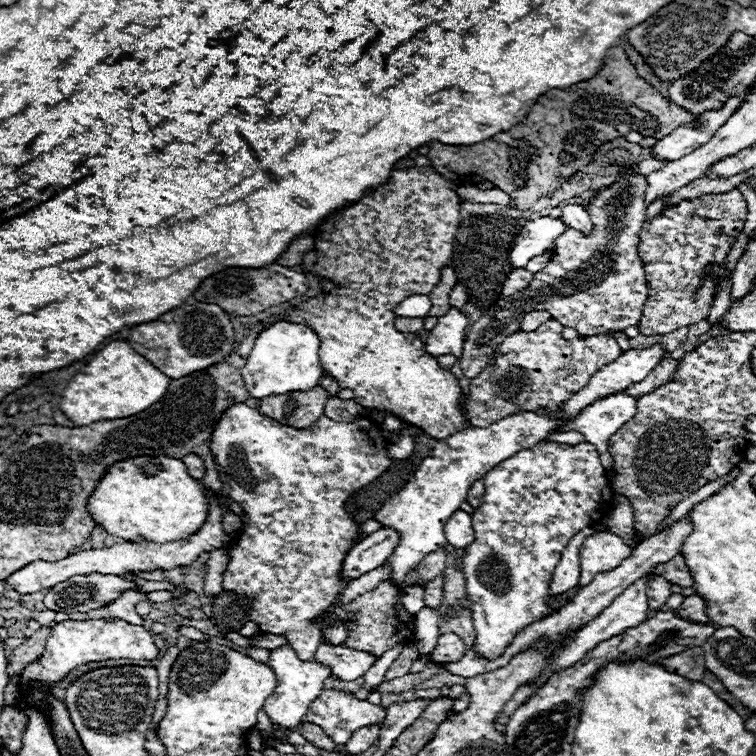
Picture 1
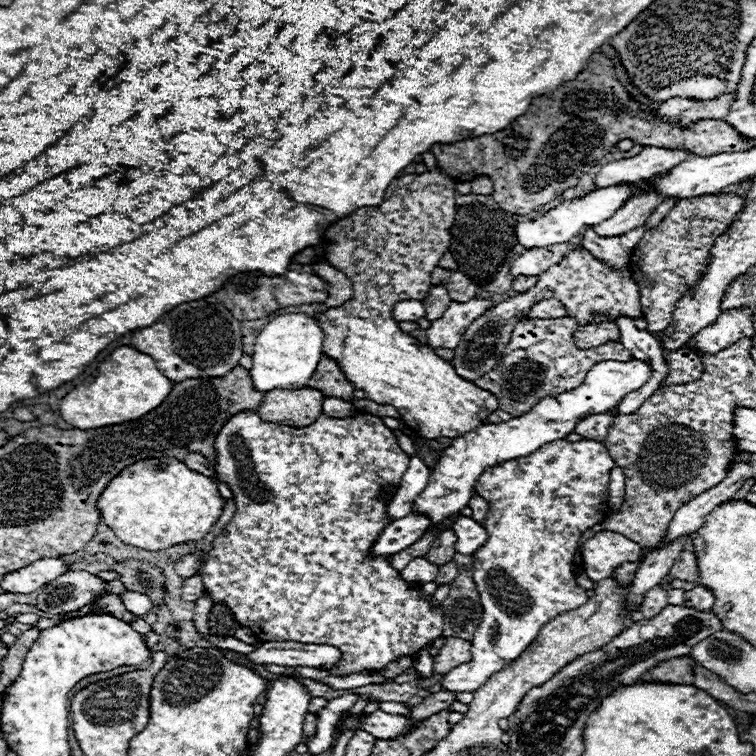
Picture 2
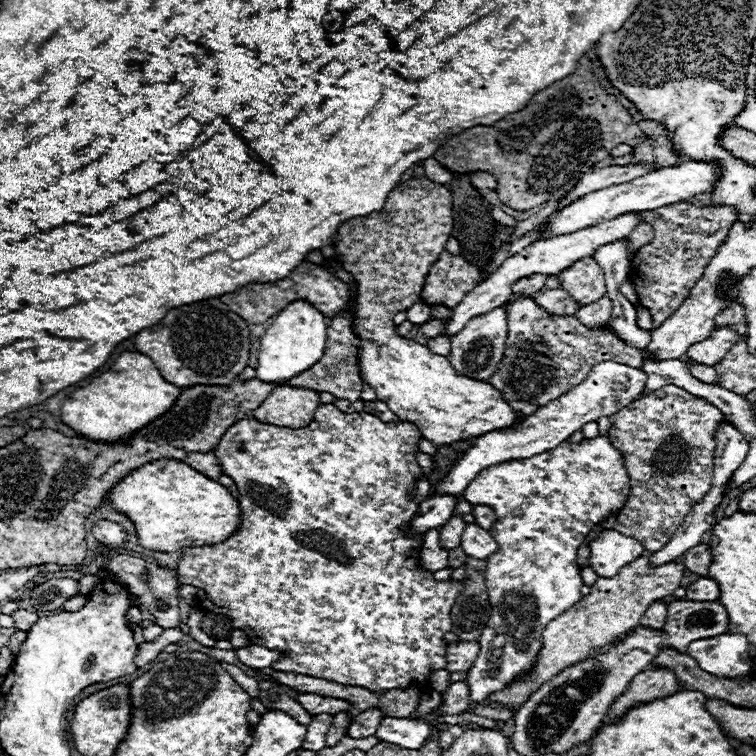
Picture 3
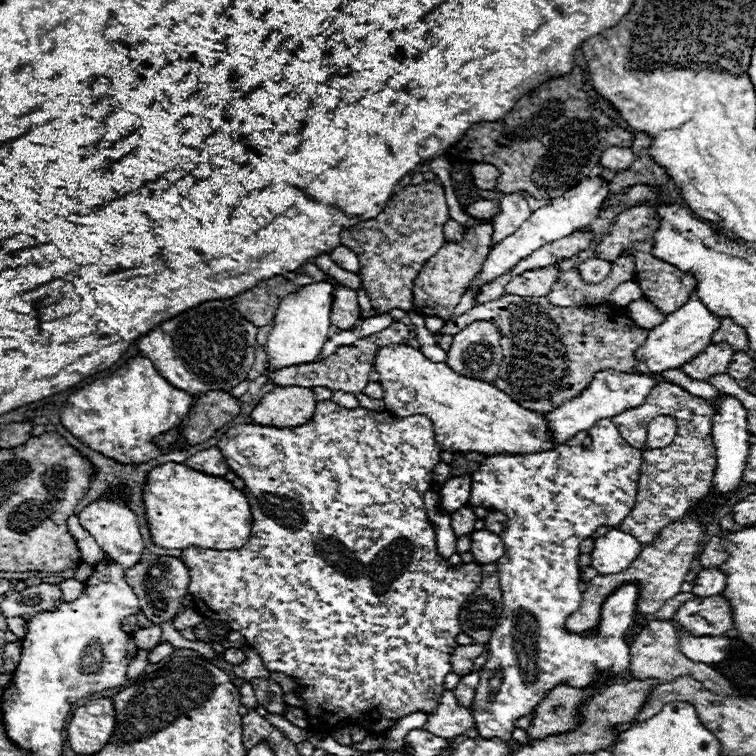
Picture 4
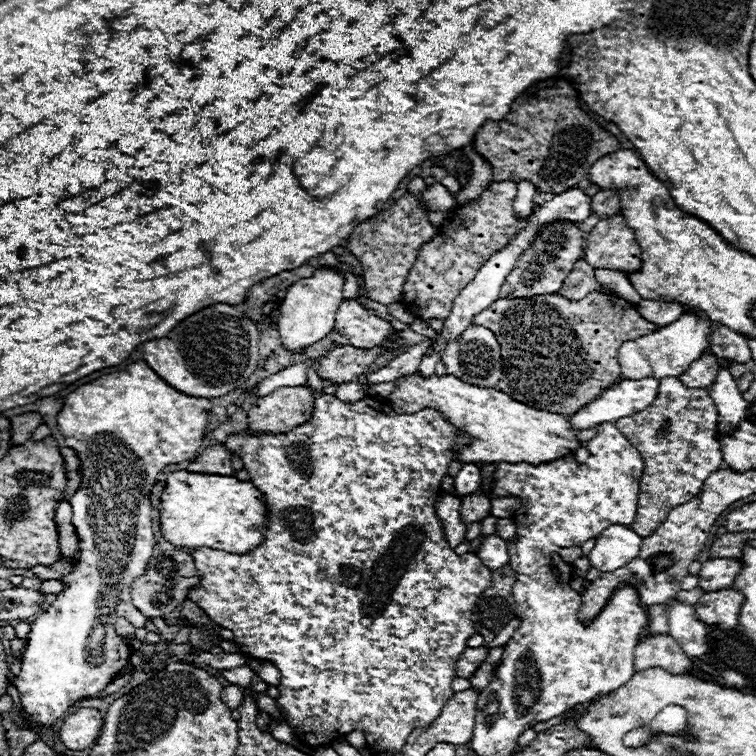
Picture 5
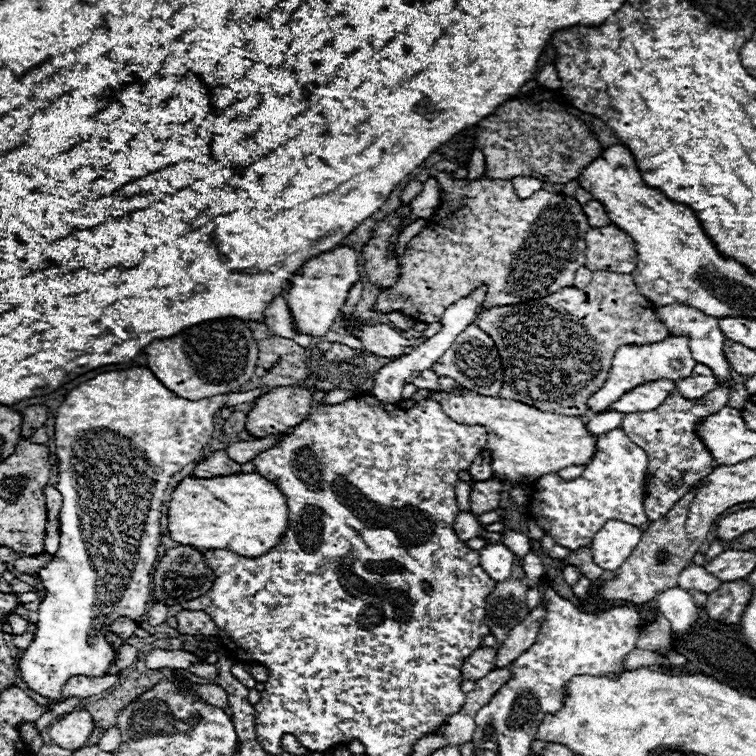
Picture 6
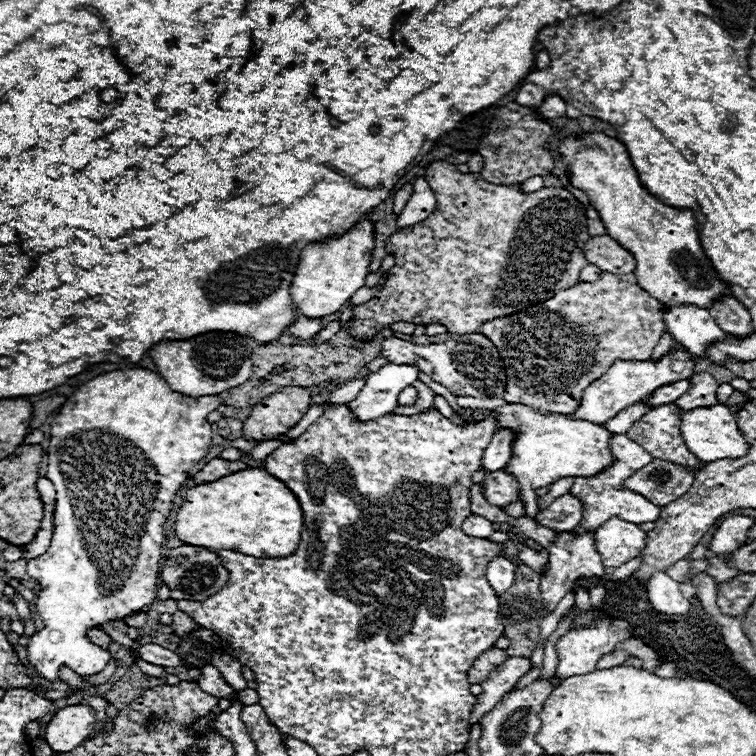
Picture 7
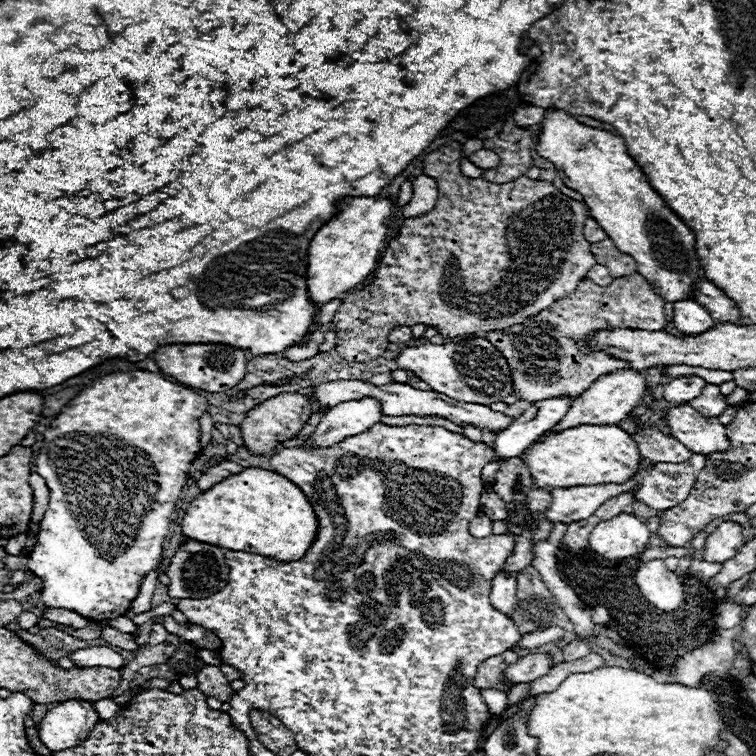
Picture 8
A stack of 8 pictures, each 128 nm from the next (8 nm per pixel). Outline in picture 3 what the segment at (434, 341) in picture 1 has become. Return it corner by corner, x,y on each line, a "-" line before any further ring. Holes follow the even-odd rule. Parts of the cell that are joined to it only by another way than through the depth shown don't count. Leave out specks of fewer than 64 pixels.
632,212
632,214
624,214
624,216
618,216
616,220
608,220
608,224
596,224
596,228
582,228
580,232
570,232
568,236
556,236
556,240
540,240
538,244
532,244
528,246
526,250
522,250
520,254
516,256
510,256
504,260
504,264
484,282
480,282
472,292
468,292
468,296
464,296
464,300
452,308
452,318
450,322
446,320
432,320
432,322
426,322
420,326
420,330
424,332
426,338
434,338
434,336
440,336
440,330
444,328
446,330
446,336
454,336
456,332
460,332
464,328
464,324
468,320
472,320
474,316
480,316
480,314
486,314
494,308
500,308
506,304
508,296
512,294
510,286
518,280
518,278
524,278
524,276
532,276
532,274
556,274
556,272
562,272
564,268
572,266
576,260
582,260
586,256
592,256
596,252
598,246
604,246
604,244
610,244
614,240
622,240
626,238
634,228
638,226
638,214

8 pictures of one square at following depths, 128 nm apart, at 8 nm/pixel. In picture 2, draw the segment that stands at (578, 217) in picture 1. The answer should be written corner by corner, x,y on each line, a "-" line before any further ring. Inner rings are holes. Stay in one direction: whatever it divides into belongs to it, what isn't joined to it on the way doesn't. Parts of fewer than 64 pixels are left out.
638,226
632,232
620,236
620,238
600,238
594,234
592,228
584,228
580,232
584,238
584,248
592,254
598,256
598,260
604,260
604,264
612,264
612,268
620,270
628,266
630,254
634,250
634,246
638,244
638,240
644,234
644,228

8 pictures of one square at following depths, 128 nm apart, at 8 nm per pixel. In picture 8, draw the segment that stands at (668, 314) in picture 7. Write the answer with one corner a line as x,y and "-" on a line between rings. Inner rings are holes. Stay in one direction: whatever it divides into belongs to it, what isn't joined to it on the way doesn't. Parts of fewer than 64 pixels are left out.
680,300
674,304
674,326
682,334
700,334
714,326
714,318
694,300

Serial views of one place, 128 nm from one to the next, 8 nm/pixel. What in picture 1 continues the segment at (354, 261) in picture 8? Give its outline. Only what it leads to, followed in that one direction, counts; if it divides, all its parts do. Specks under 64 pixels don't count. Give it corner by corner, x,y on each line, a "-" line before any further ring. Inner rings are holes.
276,322
262,330
254,342
250,356
246,358
246,366
242,368
242,378
246,382
246,390
252,398
266,398
272,394
284,392
302,392
318,386
322,378
322,366
318,360
320,340
318,334
306,326
296,322

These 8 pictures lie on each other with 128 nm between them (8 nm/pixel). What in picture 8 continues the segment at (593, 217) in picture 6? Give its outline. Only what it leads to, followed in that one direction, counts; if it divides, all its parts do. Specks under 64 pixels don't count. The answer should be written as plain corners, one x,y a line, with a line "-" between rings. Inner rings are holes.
588,218
586,220
586,224
584,224
584,236
586,236
586,240
588,242
596,242
596,240
604,240
604,238
608,238
608,234
600,228
600,224
594,220
594,218

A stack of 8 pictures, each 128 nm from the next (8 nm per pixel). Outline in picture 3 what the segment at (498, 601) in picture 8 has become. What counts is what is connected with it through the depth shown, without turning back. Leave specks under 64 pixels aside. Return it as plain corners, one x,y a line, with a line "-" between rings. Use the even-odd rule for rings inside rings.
476,524
466,526
460,546
470,558
476,558
476,560
486,560
488,556
492,556
498,550
494,536
488,530
478,528

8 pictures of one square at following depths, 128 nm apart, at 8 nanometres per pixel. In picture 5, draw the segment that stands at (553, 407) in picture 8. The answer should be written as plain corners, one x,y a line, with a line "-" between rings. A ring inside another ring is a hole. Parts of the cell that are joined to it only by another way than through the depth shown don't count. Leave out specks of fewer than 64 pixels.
464,464
460,474
454,478
454,482
456,482
456,490
460,496
476,492
480,488
480,482
482,482
480,468
476,464

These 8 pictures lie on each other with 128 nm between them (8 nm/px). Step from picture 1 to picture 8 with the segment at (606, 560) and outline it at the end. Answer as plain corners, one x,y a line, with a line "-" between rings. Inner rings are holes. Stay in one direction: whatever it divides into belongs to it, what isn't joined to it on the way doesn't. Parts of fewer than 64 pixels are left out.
622,512
610,520
600,522
590,532
590,548
606,560
624,560
642,554
648,548
652,532
646,524
630,514

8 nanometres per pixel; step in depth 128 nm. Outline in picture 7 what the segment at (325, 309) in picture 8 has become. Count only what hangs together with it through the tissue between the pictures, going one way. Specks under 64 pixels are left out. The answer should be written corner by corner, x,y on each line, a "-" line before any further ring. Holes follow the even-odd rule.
298,316
298,320
292,324
292,326
288,326
288,332
292,334
292,336
296,336
296,338
304,338
304,340
308,340
308,338
312,338
316,332
320,332
322,330
322,318
306,318
306,316

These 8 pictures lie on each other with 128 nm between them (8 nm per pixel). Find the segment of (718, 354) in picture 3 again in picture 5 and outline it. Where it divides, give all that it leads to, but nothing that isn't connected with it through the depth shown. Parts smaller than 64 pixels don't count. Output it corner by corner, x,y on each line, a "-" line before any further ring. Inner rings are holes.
700,356
700,360
696,360
696,364
692,364
692,368
688,368
688,372
684,372
684,376
678,376
680,382
688,388
700,388
706,390
712,380
718,374
718,360
714,356

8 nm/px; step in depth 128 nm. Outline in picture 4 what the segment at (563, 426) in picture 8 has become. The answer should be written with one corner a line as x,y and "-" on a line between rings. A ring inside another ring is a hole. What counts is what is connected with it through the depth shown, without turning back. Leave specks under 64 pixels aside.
692,292
690,300
676,312
672,312
662,324
654,326
644,340
644,344
636,350
636,368
638,374
656,374
666,372
668,368
682,368
692,356
698,356
712,338
712,332
720,328
720,318
714,316
698,298
696,292

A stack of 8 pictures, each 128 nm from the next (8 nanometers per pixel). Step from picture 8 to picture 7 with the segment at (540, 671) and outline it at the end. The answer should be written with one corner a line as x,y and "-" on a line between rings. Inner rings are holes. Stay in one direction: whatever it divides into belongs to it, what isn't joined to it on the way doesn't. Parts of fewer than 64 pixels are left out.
512,656
510,660
500,664
500,668
496,668
496,672
492,672
492,676
488,676
488,680
484,680
484,684
482,684
484,692
478,696
478,702
472,710
472,716
470,716
472,724
478,722
486,712
490,712
502,700
502,696
526,672
530,672
530,668
532,668
530,658
522,658
522,656

